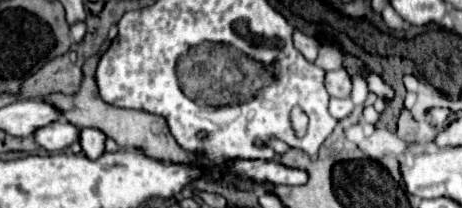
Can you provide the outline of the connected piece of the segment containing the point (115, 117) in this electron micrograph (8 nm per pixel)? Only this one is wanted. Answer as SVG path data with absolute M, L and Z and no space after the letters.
M93 67L83 69L83 81L81 87L75 95L65 95L65 93L53 93L53 107L57 107L61 111L61 115L67 117L67 121L71 121L77 127L93 127L103 131L109 139L113 139L119 147L123 149L143 149L149 157L161 159L161 161L173 161L173 163L181 163L181 161L191 161L193 157L187 155L187 151L183 151L173 135L169 133L167 121L159 115L153 113L145 113L145 111L135 111L135 109L119 109L113 107L109 103L105 103L99 93L97 93L97 85L93 81Z

